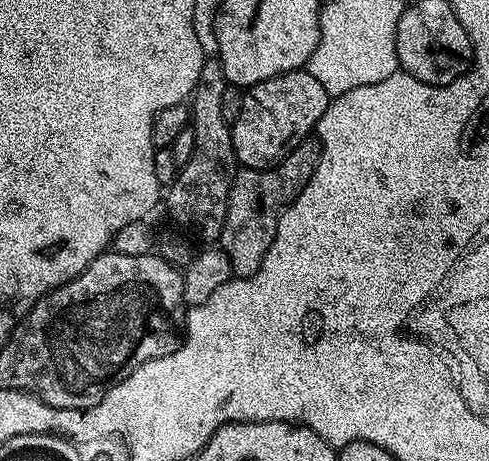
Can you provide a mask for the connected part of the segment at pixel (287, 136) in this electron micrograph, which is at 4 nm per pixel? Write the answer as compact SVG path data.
M305 68L248 87L241 96L239 120L231 124L233 151L238 163L250 170L267 170L282 162L304 138L316 131L317 122L330 101L331 96L323 84Z

